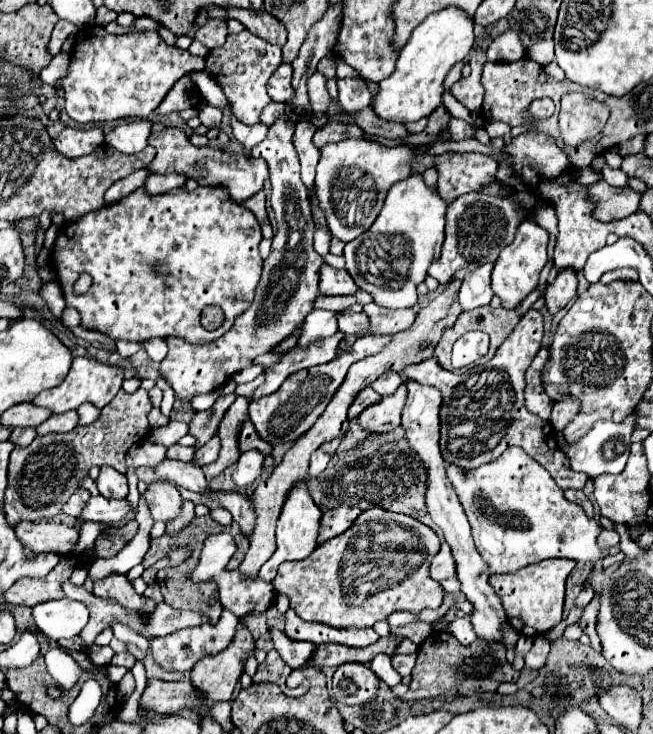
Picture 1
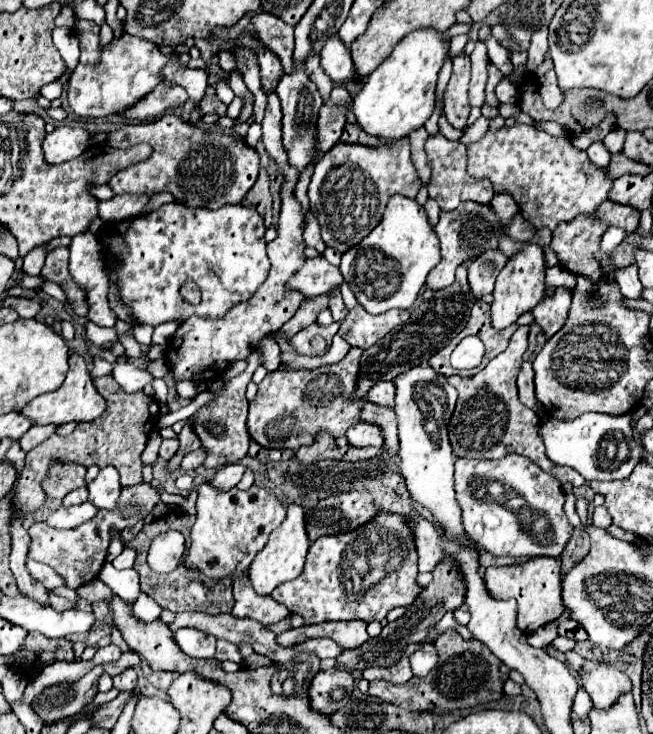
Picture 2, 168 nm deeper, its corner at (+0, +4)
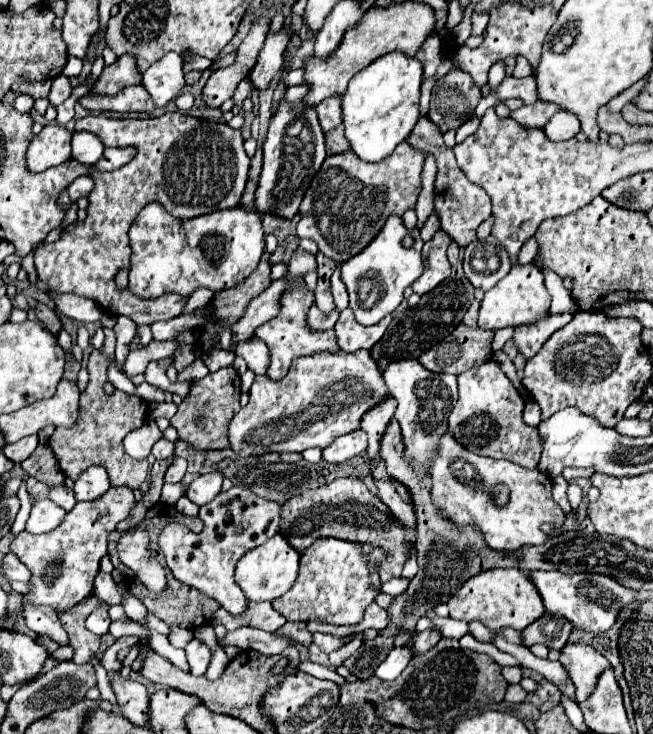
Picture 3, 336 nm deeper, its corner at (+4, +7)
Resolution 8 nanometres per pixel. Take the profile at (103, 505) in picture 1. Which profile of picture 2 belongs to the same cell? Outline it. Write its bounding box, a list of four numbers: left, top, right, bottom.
[48,501,98,529]

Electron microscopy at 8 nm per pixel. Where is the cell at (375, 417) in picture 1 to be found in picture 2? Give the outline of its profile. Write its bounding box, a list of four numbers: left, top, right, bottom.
[346,421,384,447]

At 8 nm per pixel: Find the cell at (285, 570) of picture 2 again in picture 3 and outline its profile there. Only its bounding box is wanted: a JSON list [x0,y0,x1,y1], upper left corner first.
[236,534,300,602]

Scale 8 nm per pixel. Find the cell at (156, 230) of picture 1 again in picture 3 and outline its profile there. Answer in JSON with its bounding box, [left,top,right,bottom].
[128,202,264,298]

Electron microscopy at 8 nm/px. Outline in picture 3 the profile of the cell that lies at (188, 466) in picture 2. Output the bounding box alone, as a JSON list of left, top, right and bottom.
[164,458,186,484]

